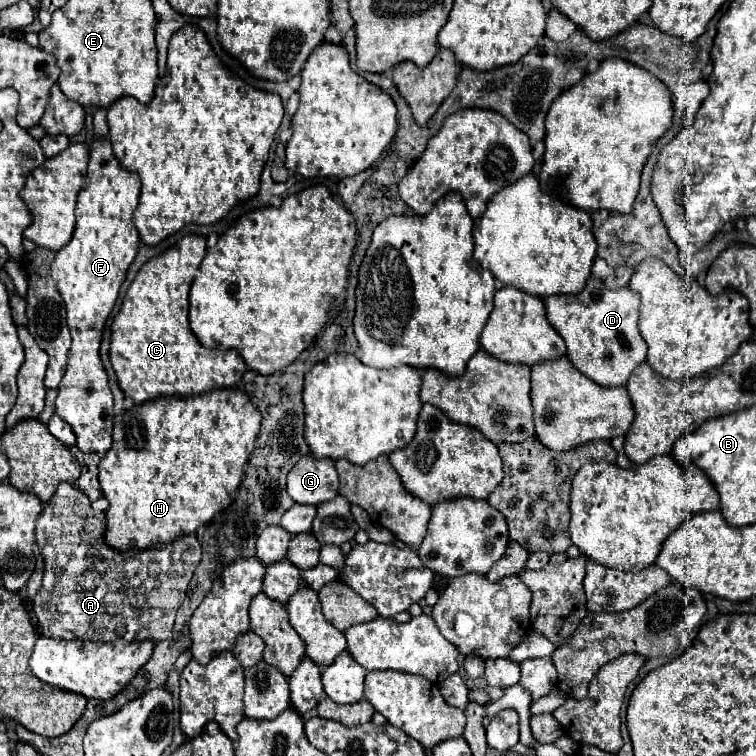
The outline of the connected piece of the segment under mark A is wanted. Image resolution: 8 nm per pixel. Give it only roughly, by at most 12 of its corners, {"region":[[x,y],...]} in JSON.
{"region":[[60,484],[36,524],[56,640],[164,640],[160,546],[118,552]]}

